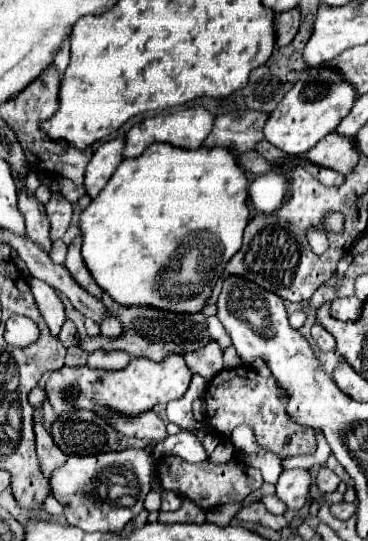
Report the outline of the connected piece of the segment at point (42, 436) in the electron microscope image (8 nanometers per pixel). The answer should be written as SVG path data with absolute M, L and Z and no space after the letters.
M34 409L34 433L36 433L36 453L38 453L42 473L50 477L50 471L66 461L66 455L56 447L52 435L44 429L42 409Z

